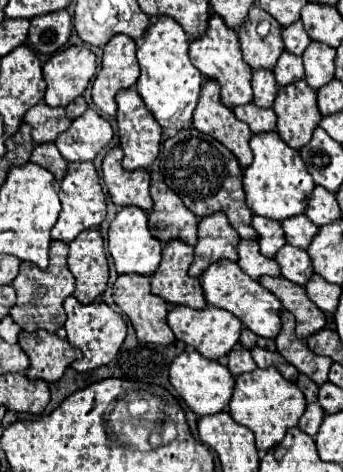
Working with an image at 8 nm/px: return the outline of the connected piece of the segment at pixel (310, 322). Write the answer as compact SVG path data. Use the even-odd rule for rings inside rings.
M260 277L258 281L280 299L284 309L288 309L296 317L296 337L300 337L302 341L326 325L324 313L308 299L304 287L284 277Z

